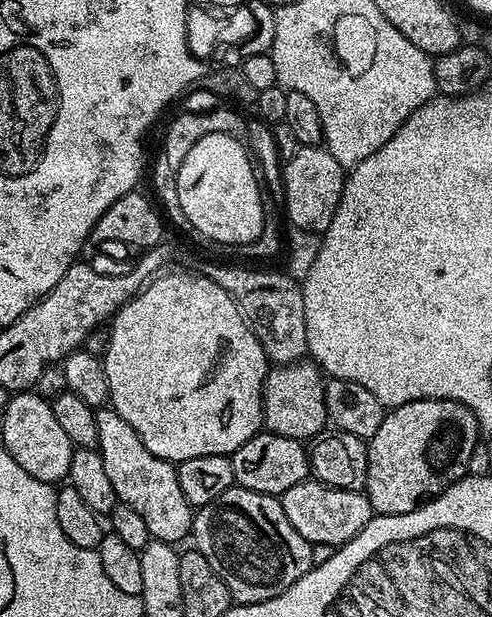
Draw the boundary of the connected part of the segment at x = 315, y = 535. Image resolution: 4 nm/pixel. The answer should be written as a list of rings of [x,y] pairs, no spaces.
[[[313,479],[296,483],[296,487],[288,487],[288,491],[281,493],[280,500],[284,515],[288,515],[288,523],[292,523],[292,527],[296,527],[296,531],[300,531],[302,538],[311,545],[328,543],[340,546],[359,533],[372,516],[370,501],[365,492],[333,489]]]

